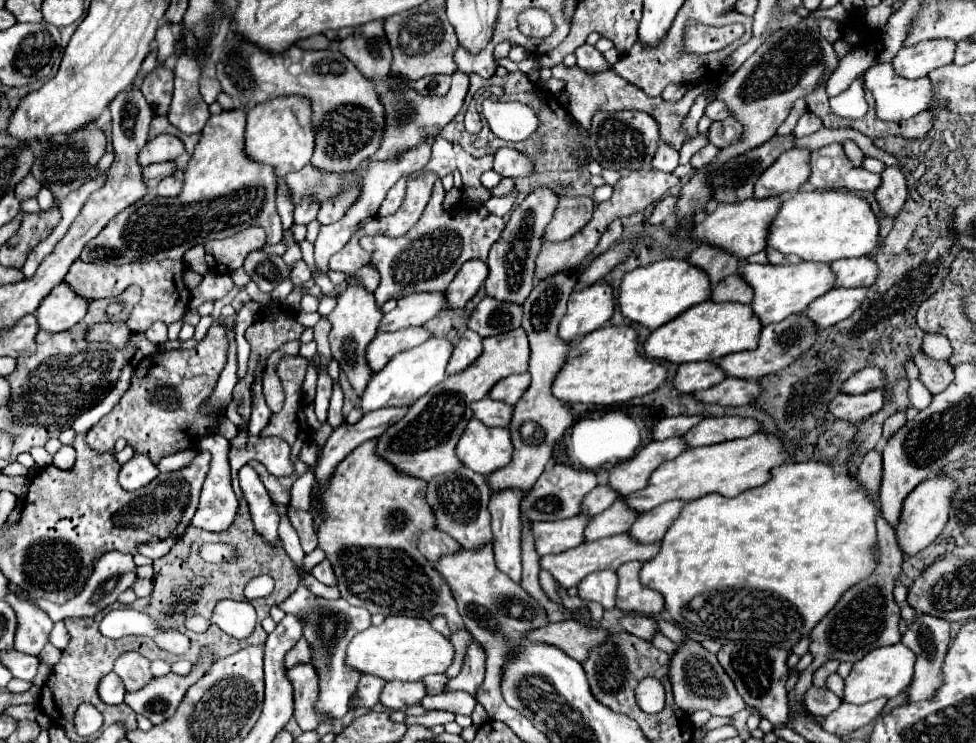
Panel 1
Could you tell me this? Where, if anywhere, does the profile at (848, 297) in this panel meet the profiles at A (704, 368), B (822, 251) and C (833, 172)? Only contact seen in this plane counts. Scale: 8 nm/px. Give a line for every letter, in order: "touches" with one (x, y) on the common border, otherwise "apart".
A: apart
B: apart
C: apart

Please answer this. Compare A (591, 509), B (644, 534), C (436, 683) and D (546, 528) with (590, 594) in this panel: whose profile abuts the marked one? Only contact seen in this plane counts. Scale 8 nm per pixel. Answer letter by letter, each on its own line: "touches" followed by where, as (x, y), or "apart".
A: apart
B: apart
C: apart
D: apart

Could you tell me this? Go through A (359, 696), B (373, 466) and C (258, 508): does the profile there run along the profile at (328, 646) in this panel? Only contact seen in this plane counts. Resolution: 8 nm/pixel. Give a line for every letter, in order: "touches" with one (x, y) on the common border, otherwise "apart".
A: touches (356, 687)
B: touches (356, 605)
C: touches (278, 521)

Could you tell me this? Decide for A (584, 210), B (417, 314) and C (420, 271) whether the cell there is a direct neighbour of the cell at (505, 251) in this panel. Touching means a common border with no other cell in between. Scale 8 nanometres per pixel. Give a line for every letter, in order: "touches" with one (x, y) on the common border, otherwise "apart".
A: touches (550, 219)
B: apart
C: touches (495, 242)

